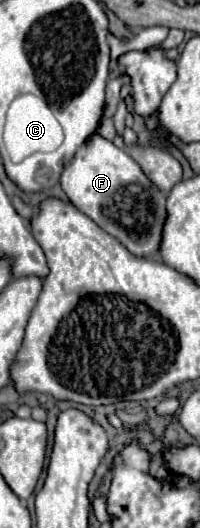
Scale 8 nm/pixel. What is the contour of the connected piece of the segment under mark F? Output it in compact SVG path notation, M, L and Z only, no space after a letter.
M94 133L74 155L70 163L64 165L64 171L60 175L60 185L68 199L84 213L88 215L98 227L102 227L106 233L116 237L130 253L138 257L154 257L158 255L158 243L162 225L166 219L166 193L156 189L156 185L144 175L140 165L122 149L118 149L112 141L104 139L100 133Z

